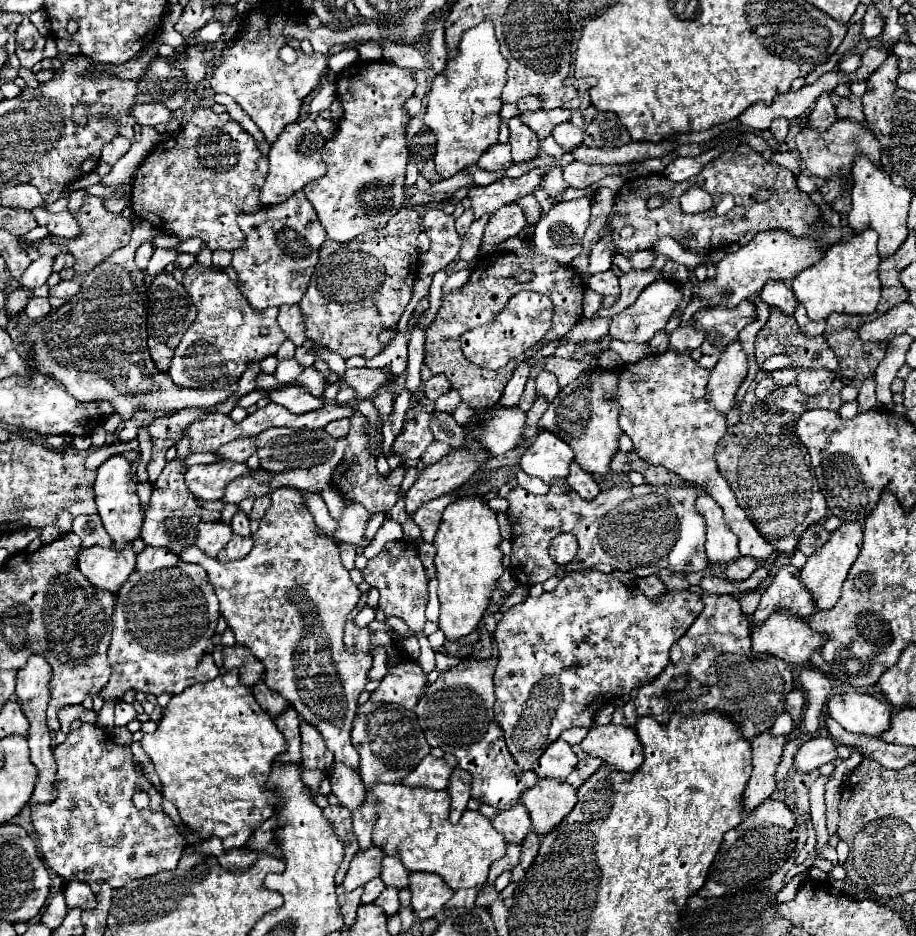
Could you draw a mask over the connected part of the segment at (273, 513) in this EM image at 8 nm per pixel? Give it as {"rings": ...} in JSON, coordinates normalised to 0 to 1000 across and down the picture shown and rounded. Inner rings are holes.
{"rings":[[[300,522],[296,525],[296,542],[291,544],[291,548],[287,550],[287,554],[283,557],[283,567],[276,572],[276,578],[278,578],[278,584],[274,587],[274,591],[270,595],[265,595],[263,599],[252,599],[252,601],[241,601],[239,597],[233,597],[233,595],[226,595],[222,589],[217,589],[213,582],[209,584],[200,584],[195,595],[200,599],[206,599],[206,601],[215,601],[219,604],[224,610],[226,610],[226,616],[228,616],[228,623],[233,625],[235,629],[235,636],[239,640],[239,653],[243,657],[243,661],[248,663],[248,668],[254,672],[257,676],[257,683],[259,687],[272,691],[276,696],[276,700],[289,710],[289,732],[294,736],[300,736],[305,743],[309,743],[318,753],[320,757],[342,777],[348,779],[348,783],[353,785],[355,790],[355,796],[359,802],[364,802],[366,807],[366,813],[372,813],[377,817],[390,817],[392,815],[392,807],[388,802],[388,798],[383,796],[383,772],[385,772],[385,766],[388,766],[388,757],[390,757],[390,747],[394,743],[394,738],[398,736],[398,730],[403,728],[403,717],[405,717],[405,700],[398,698],[398,696],[383,696],[377,691],[374,687],[374,674],[377,674],[377,666],[379,666],[379,657],[383,655],[383,651],[390,646],[392,642],[392,636],[394,631],[390,629],[390,625],[383,621],[381,616],[381,610],[374,606],[372,601],[372,595],[370,595],[370,582],[359,576],[359,574],[348,574],[344,567],[342,567],[342,552],[340,548],[335,546],[335,542],[331,540],[331,529],[326,522]]]}

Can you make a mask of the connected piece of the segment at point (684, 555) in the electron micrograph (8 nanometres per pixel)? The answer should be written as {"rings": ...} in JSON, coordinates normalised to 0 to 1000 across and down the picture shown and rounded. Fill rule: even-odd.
{"rings":[[[606,512],[597,529],[582,529],[569,520],[558,522],[556,527],[556,548],[553,554],[558,559],[558,612],[564,623],[580,627],[584,623],[593,623],[595,619],[606,614],[608,601],[599,593],[599,582],[604,574],[610,569],[626,569],[632,580],[632,589],[623,601],[617,604],[617,610],[636,610],[645,608],[652,601],[665,601],[669,608],[689,610],[695,616],[715,614],[719,608],[733,610],[767,610],[774,599],[770,593],[770,554],[759,546],[761,522],[757,518],[733,520],[733,518],[689,518],[687,514],[674,516],[667,522],[656,525],[647,535],[634,533],[617,512]]]}

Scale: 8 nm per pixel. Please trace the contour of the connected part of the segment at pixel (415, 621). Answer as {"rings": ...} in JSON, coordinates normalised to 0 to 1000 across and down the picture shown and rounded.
{"rings":[[[433,576],[420,582],[420,587],[403,597],[403,604],[394,610],[396,619],[403,623],[403,627],[414,629],[414,649],[420,653],[422,659],[436,659],[440,661],[449,674],[455,676],[459,689],[459,700],[468,700],[471,690],[467,682],[462,678],[464,668],[464,646],[466,646],[466,612],[457,597],[457,589],[447,576]]]}

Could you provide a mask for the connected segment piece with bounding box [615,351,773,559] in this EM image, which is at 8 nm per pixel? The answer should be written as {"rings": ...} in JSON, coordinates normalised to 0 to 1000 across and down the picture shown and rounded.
{"rings":[[[728,375],[722,379],[709,379],[689,390],[680,390],[676,416],[671,420],[674,428],[678,431],[676,454],[689,467],[700,490],[711,497],[724,497],[783,535],[783,540],[789,544],[791,559],[807,576],[809,593],[837,597],[844,591],[842,582],[831,574],[829,567],[822,565],[822,559],[805,540],[800,522],[785,505],[778,490],[783,471],[794,460],[794,454],[791,446],[772,428],[772,403],[774,394],[763,392],[752,377],[737,379]]]}

